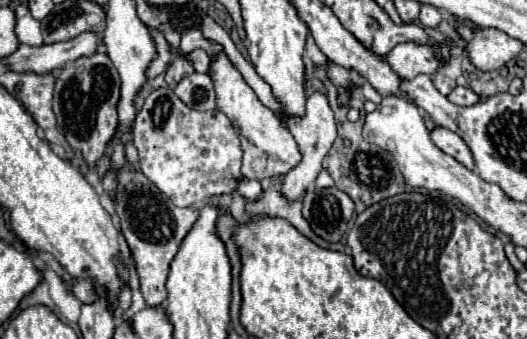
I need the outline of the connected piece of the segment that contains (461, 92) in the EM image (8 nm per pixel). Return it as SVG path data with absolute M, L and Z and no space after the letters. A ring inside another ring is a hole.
M455 86L447 98L459 106L473 106L479 102L479 96L471 88L463 88L463 86Z

